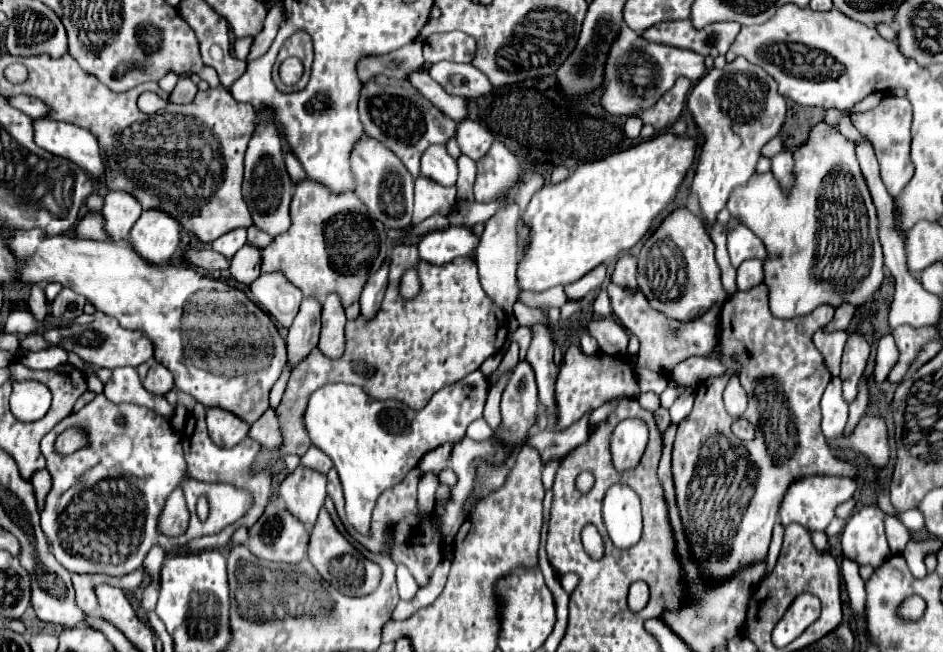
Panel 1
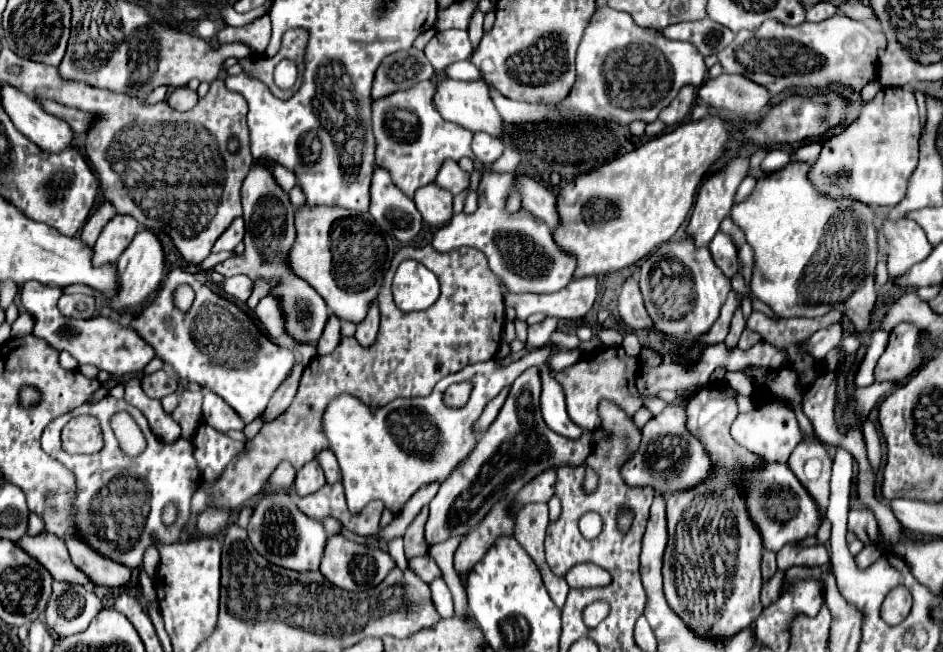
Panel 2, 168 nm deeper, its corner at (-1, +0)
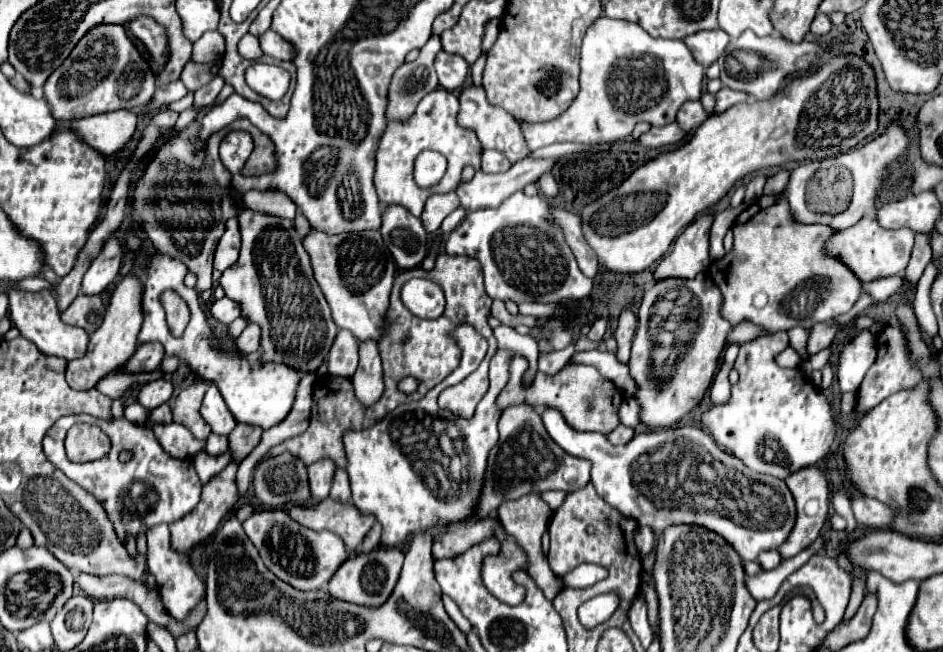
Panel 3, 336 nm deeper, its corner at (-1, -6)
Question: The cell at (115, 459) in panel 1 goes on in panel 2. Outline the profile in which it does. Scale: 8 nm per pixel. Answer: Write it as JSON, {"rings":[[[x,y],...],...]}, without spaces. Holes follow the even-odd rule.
{"rings":[[[106,396],[98,404],[84,404],[52,420],[42,434],[42,450],[54,460],[58,460],[60,464],[64,464],[76,476],[76,492],[72,498],[72,504],[76,508],[72,516],[74,526],[76,526],[78,538],[86,542],[92,550],[96,550],[100,556],[136,570],[142,566],[146,548],[156,546],[156,544],[180,542],[192,516],[190,500],[192,500],[192,494],[198,490],[198,480],[200,480],[200,474],[196,470],[196,460],[192,456],[192,444],[188,440],[178,438],[172,444],[158,440],[152,434],[148,420],[138,408],[128,406],[128,402],[124,400],[122,402],[116,400],[114,396]],[[124,408],[126,412],[134,416],[134,420],[138,422],[148,442],[146,450],[134,458],[126,456],[120,450],[118,440],[110,428],[112,414]],[[76,414],[90,414],[98,418],[102,426],[102,434],[104,434],[104,448],[98,454],[72,456],[72,454],[64,454],[64,450],[60,448],[60,432],[64,424]],[[168,502],[174,502],[178,506],[180,516],[178,516],[178,522],[170,530],[164,530],[160,522],[160,512]]]}

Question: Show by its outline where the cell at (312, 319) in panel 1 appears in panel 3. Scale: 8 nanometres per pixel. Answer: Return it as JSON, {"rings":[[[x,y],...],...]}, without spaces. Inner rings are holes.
{"rings":[[[238,424],[230,434],[228,434],[228,452],[232,456],[232,462],[240,464],[260,442],[262,430],[252,428],[250,424]]]}

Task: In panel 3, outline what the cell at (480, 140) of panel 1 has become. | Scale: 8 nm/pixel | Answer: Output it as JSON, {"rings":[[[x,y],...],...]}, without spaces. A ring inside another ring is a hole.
{"rings":[[[484,150],[482,152],[482,172],[488,172],[488,174],[498,174],[498,172],[506,172],[510,168],[510,160],[496,152],[496,150]]]}

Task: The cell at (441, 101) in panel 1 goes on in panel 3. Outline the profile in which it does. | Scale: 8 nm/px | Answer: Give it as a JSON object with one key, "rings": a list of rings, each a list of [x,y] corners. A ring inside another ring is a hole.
{"rings":[[[470,84],[460,92],[458,98],[460,98],[460,124],[472,128],[478,134],[478,140],[482,142],[482,148],[494,148],[494,150],[502,152],[504,156],[508,156],[508,160],[512,164],[532,154],[532,150],[528,148],[528,144],[524,140],[520,124],[514,120],[514,116],[508,116],[508,112],[504,112],[502,108],[496,108],[496,106],[488,104],[482,88]]]}

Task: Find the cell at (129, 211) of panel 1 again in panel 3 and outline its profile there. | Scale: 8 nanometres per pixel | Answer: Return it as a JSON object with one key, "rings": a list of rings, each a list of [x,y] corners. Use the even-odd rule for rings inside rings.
{"rings":[[[110,238],[100,254],[92,260],[82,280],[82,294],[100,294],[116,278],[122,262],[124,246],[118,238]]]}

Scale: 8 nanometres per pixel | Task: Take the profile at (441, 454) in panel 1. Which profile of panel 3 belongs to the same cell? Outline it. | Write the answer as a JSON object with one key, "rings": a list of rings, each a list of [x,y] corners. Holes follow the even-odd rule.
{"rings":[[[516,356],[512,360],[512,378],[508,380],[508,384],[498,400],[500,408],[508,408],[512,404],[528,404],[534,410],[556,408],[556,410],[560,410],[566,424],[578,432],[608,434],[620,424],[620,420],[616,416],[618,408],[612,402],[612,396],[614,396],[614,392],[618,392],[618,388],[610,380],[600,376],[600,372],[596,372],[596,368],[586,366],[586,364],[568,364],[556,376],[544,376],[542,372],[536,372],[532,384],[524,386],[522,378],[524,378],[526,370],[528,370],[528,360],[524,356]]]}

